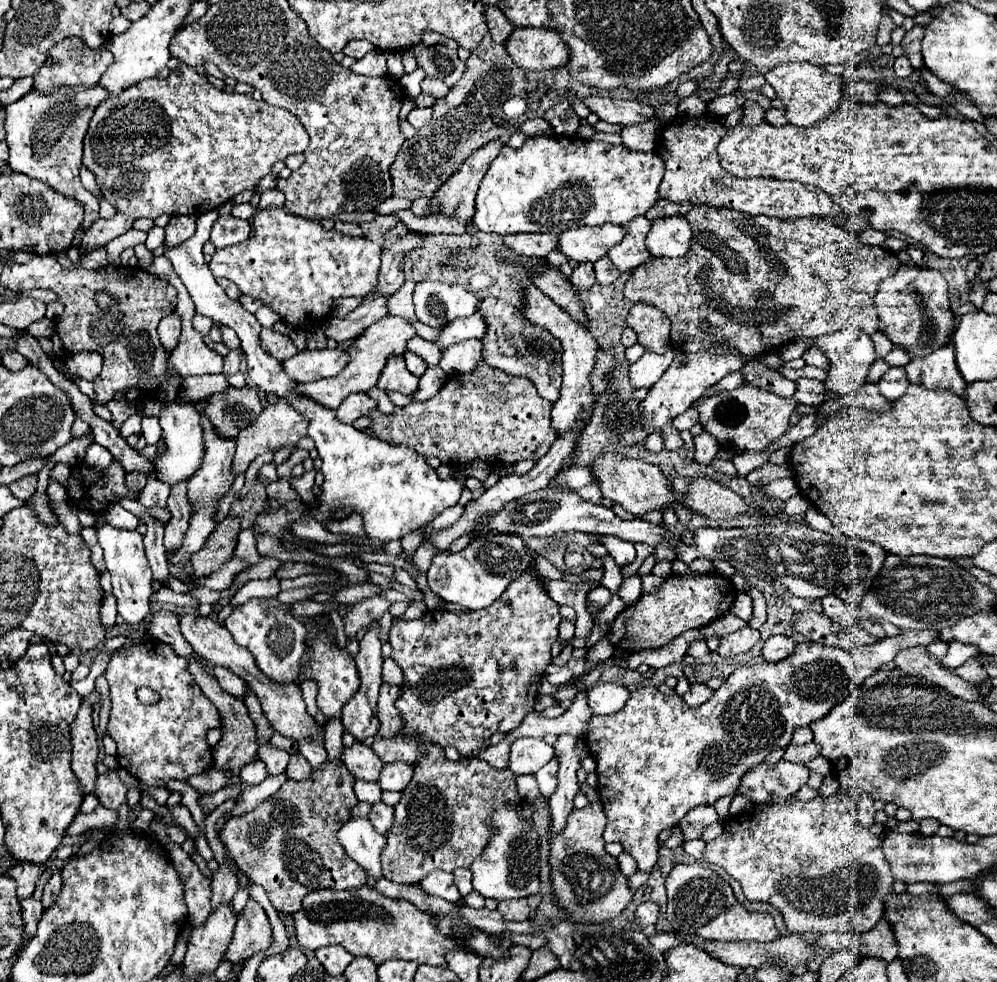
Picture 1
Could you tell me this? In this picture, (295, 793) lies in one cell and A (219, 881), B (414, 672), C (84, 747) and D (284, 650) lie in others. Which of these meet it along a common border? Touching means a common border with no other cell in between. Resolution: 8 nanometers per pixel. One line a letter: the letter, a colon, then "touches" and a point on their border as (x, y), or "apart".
A: touches (234, 862)
B: apart
C: apart
D: apart

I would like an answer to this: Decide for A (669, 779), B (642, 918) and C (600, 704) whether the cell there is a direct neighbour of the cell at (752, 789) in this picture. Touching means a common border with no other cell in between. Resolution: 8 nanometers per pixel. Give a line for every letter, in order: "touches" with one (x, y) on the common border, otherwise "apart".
A: touches (744, 773)
B: apart
C: apart

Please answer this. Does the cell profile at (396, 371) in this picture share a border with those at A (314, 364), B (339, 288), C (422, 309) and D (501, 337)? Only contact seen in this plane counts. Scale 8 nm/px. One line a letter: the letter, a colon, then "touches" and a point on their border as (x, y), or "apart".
A: apart
B: apart
C: apart
D: apart

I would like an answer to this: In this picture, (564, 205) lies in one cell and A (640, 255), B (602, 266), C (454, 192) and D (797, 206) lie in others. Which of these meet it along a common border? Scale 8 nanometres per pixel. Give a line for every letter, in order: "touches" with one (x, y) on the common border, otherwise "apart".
A: touches (633, 218)
B: apart
C: touches (479, 184)
D: touches (663, 174)

